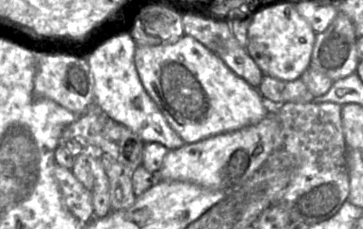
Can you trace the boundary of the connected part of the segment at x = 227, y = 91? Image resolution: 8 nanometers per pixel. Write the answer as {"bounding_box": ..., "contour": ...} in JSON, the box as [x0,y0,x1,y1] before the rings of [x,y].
{"bounding_box":[134,35,271,144],"contour":[[[183,35],[174,44],[137,46],[134,58],[139,78],[146,92],[160,108],[172,129],[186,144],[255,125],[271,110],[257,88],[237,76],[220,57],[191,36]]]}

